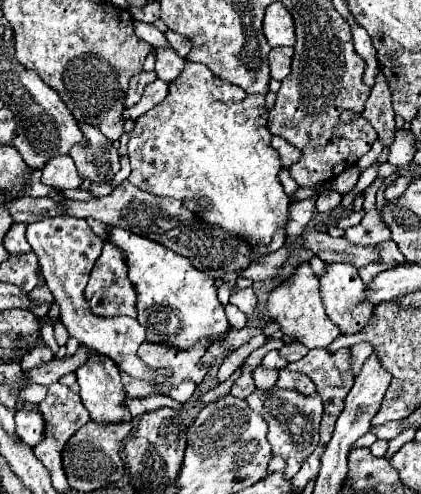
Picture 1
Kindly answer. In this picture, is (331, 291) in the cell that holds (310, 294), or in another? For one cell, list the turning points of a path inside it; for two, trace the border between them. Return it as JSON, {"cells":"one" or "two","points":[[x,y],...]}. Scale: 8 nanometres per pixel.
{"cells":"two","points":[[319,277],[320,292],[324,301],[324,306],[328,318],[340,329],[341,335]]}

